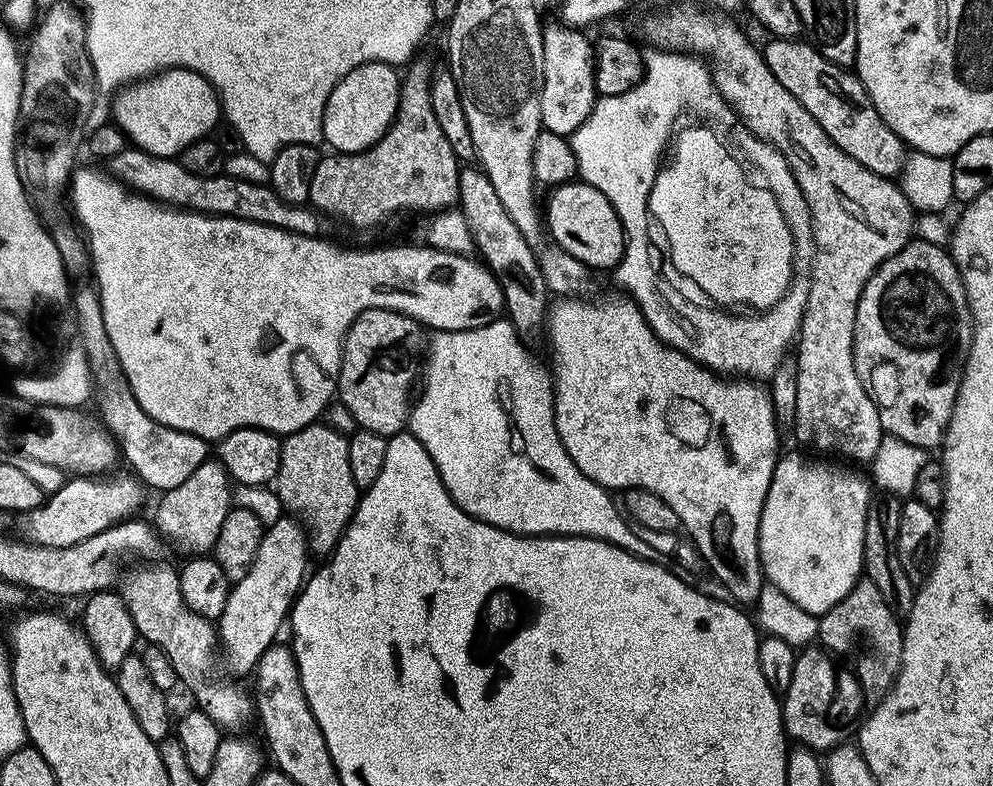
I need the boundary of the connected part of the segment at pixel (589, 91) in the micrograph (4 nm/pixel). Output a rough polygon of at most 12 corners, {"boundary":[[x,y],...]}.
{"boundary":[[543,29],[541,122],[565,138],[596,109],[594,44]]}

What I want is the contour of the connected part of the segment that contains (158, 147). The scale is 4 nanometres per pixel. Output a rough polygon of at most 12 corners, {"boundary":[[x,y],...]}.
{"boundary":[[170,68],[119,89],[114,124],[179,157],[222,120],[212,83]]}

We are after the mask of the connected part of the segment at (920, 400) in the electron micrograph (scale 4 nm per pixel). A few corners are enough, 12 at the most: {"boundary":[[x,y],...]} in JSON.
{"boundary":[[913,238],[858,301],[887,435],[943,445],[971,345],[951,255]]}

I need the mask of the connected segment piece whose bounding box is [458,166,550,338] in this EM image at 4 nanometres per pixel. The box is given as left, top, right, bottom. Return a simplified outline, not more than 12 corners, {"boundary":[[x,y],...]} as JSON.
{"boundary":[[479,167],[458,210],[521,337],[545,331],[550,291],[533,245]]}

